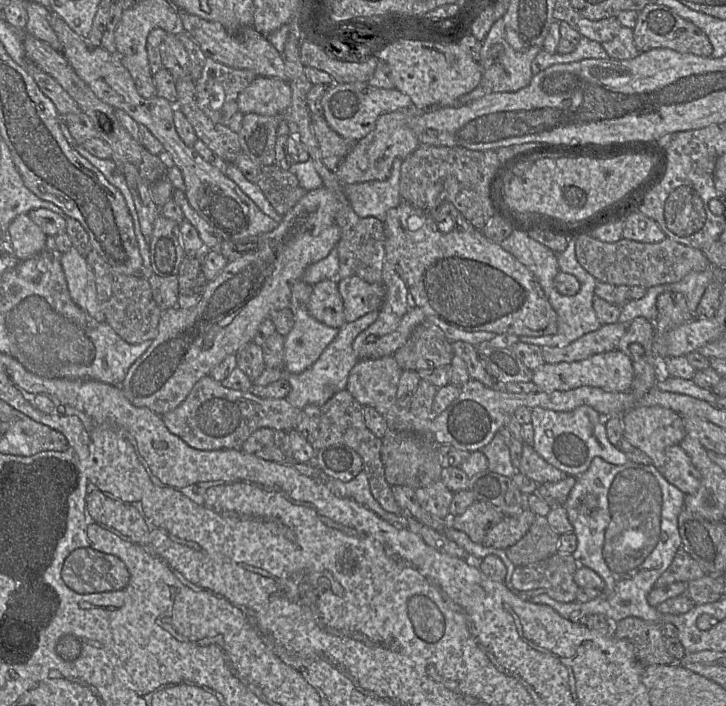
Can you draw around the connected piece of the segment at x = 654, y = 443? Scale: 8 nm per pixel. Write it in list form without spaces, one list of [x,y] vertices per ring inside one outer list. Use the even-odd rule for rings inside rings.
[[[661,406],[635,407],[621,415],[624,437],[632,446],[645,453],[651,459],[651,464],[661,474],[664,474],[666,448],[679,445],[687,435],[681,417],[672,410]]]

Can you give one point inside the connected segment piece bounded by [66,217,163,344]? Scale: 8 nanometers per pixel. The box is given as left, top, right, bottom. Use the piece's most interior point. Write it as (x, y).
(126, 301)

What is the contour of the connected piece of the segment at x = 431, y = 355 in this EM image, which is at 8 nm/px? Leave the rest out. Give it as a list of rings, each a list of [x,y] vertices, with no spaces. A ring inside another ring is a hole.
[[[422,322],[393,357],[402,370],[418,372],[449,366],[453,355],[452,343],[442,330],[431,322]]]

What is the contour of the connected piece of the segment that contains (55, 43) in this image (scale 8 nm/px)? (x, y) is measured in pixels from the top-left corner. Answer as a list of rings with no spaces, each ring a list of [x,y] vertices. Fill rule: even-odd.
[[[26,2],[27,24],[25,33],[48,43],[53,49],[62,51],[61,42],[50,25],[50,9],[36,2]]]

